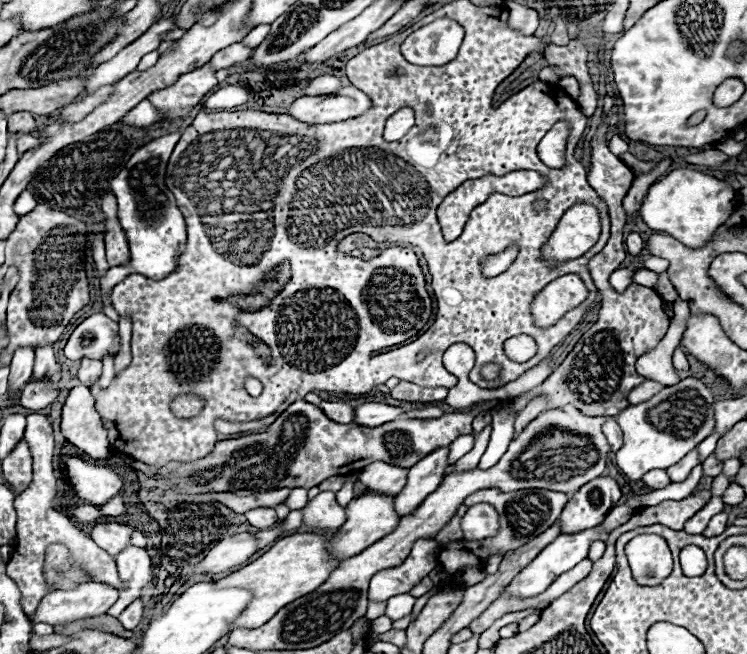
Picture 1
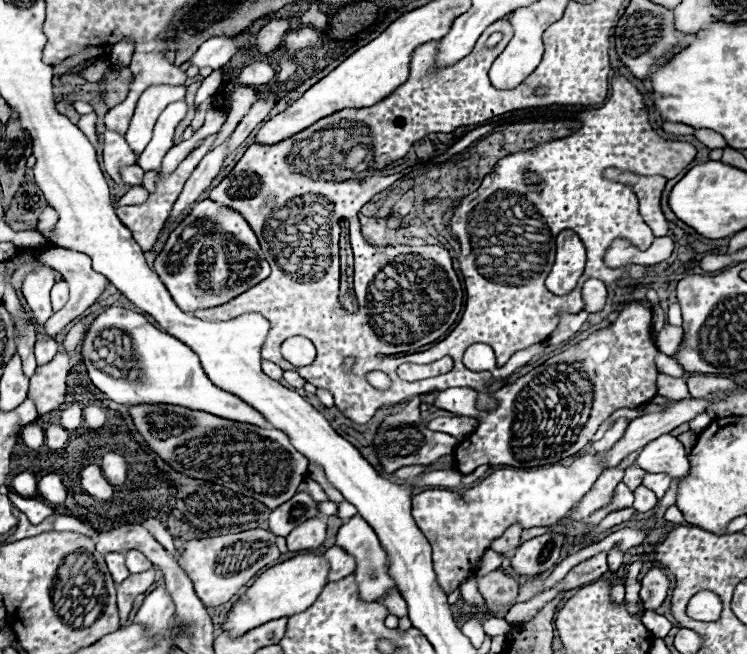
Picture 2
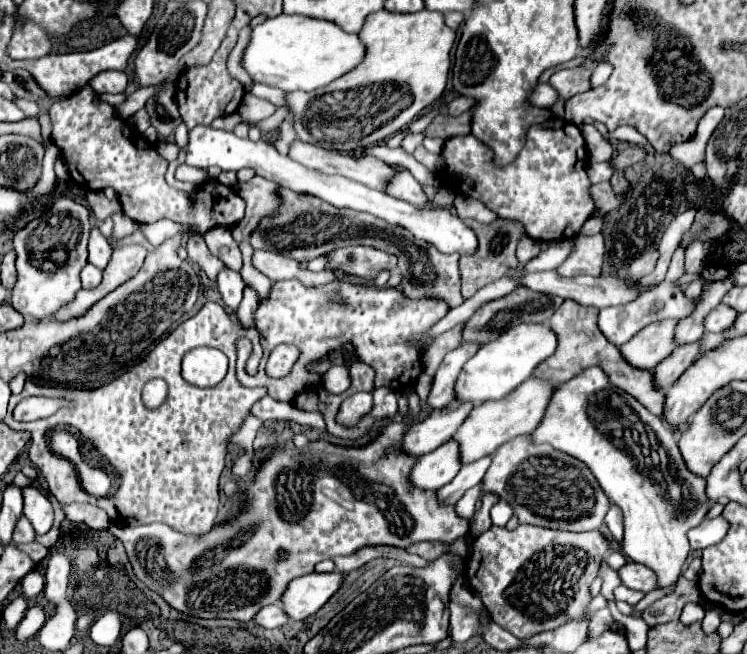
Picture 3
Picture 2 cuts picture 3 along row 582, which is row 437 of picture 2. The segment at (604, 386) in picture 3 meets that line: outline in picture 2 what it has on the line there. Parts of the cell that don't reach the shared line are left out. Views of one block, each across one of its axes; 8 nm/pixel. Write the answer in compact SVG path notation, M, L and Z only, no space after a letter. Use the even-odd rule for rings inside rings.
M662 434L646 444L646 448L636 458L636 466L650 474L668 474L676 480L684 478L690 470L684 446L670 434Z

